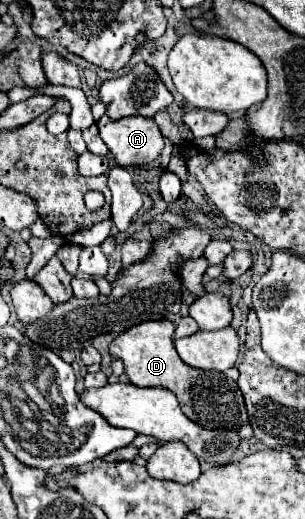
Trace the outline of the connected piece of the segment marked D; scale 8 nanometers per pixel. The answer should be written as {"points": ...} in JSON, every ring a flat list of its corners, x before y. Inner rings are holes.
{"points":[[169,319,143,321,117,335,115,341,109,345,109,353,113,359,123,361,129,383,137,387,163,387,173,391,183,413,201,427,239,429,243,423,247,423,247,409,237,383,217,371,187,367,187,363,181,361,173,347,173,331,175,325]]}

